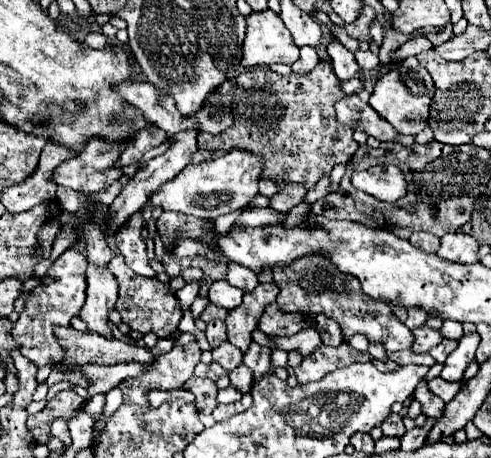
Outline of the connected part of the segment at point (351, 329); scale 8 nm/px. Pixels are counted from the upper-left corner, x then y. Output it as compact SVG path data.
M306 256L292 266L280 266L274 270L274 282L280 288L278 308L282 312L302 312L302 314L324 314L336 320L344 332L344 340L354 334L364 334L368 342L378 342L386 348L386 352L408 350L414 342L412 330L402 324L390 310L386 302L376 302L366 296L356 278L344 278L336 274L334 268L320 256Z

